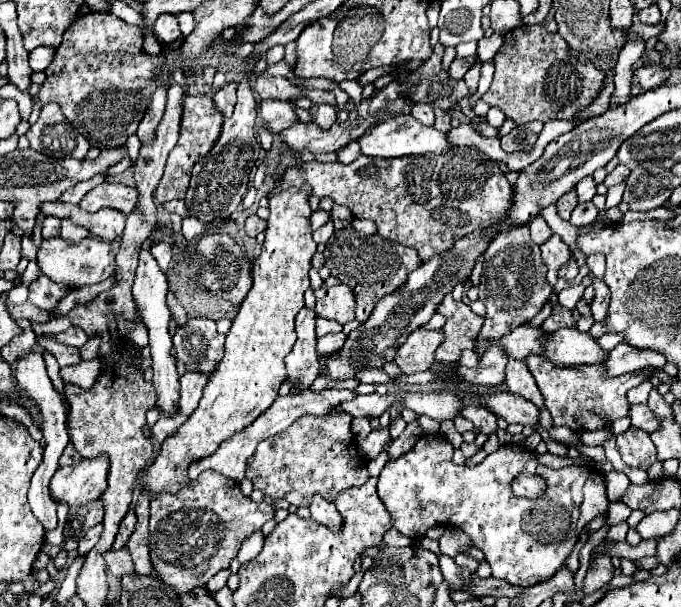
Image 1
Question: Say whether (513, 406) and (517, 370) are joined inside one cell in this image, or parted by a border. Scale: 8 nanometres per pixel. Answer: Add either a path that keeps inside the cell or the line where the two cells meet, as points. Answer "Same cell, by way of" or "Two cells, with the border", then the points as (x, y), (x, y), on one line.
Two cells, with the border (507, 391), (516, 394), (517, 396), (525, 397), (528, 401), (532, 401), (532, 403), (534, 405), (537, 405), (539, 408)

